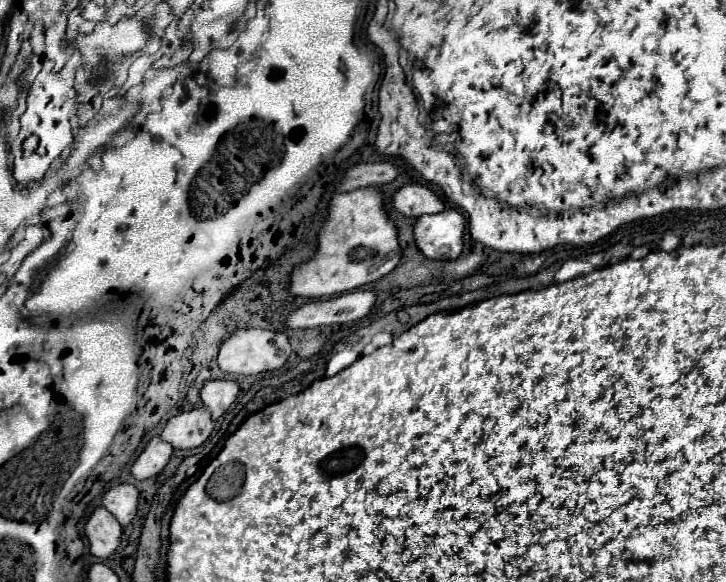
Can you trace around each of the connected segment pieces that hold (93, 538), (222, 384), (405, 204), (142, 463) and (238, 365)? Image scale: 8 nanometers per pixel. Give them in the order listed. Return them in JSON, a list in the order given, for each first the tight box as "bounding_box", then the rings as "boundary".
[{"bounding_box":[84,505,122,559],"boundary":[[[102,505],[92,511],[84,525],[84,535],[90,543],[90,553],[98,559],[108,559],[120,543],[122,527]]]},{"bounding_box":[200,381,240,421],"boundary":[[[208,381],[208,383],[204,383],[200,397],[202,397],[204,407],[212,413],[212,419],[216,421],[234,403],[238,391],[240,391],[240,387],[236,381]]]},{"bounding_box":[392,183,444,217],"boundary":[[[412,183],[400,187],[392,195],[392,207],[404,217],[420,217],[426,213],[438,213],[444,209],[442,199],[424,185]]]},{"bounding_box":[132,437,172,479],"boundary":[[[152,437],[146,447],[136,455],[132,463],[132,475],[136,479],[150,479],[156,477],[168,463],[172,453],[172,445],[162,441],[160,437]]]},{"bounding_box":[218,329,290,375],"boundary":[[[238,329],[228,337],[218,351],[218,365],[230,375],[258,375],[264,371],[280,369],[290,355],[290,343],[284,333],[274,333],[268,329]]]}]

